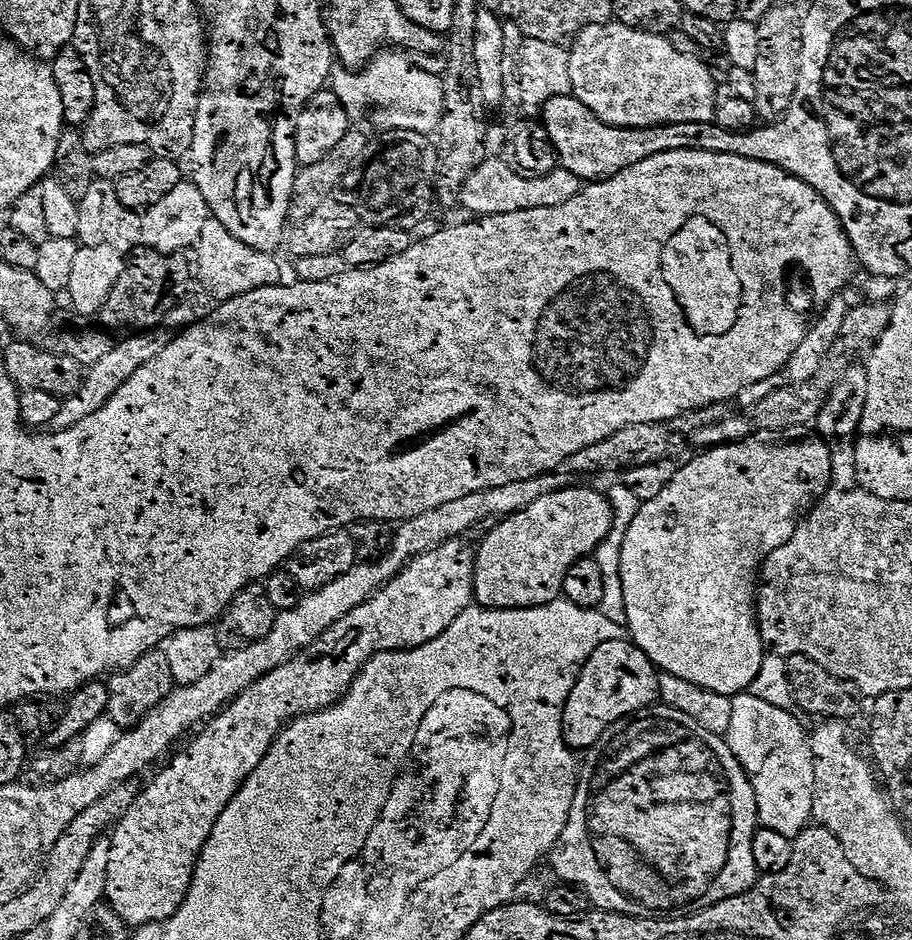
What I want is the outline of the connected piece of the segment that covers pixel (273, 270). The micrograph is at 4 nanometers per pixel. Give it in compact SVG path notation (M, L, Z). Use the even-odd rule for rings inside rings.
M215 218L208 219L200 240L194 245L194 268L200 271L200 280L217 296L217 301L232 300L235 296L250 294L259 288L273 288L285 283L284 268L270 252L259 252L242 242Z

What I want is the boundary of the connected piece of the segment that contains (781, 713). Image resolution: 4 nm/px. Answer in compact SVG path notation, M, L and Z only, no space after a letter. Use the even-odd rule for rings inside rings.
M741 694L733 699L734 718L730 718L730 730L726 734L728 748L752 784L759 823L795 838L812 820L816 779L810 736L786 709L752 695Z

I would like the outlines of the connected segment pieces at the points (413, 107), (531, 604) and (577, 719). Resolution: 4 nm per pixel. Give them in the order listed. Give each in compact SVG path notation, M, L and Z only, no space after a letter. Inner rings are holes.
M384 50L359 70L337 71L330 80L331 91L336 93L349 117L356 118L371 108L385 108L392 112L396 128L435 133L444 116L444 81L437 73L435 76L411 64L403 55L407 56L400 50Z
M569 486L558 490L554 494L546 494L546 498L538 498L538 502L534 502L532 506L526 506L526 510L522 510L513 516L505 516L495 525L496 528L481 544L476 548L476 573L474 574L474 600L481 608L537 608L538 606L546 606L550 602L561 599L562 593L565 591L565 584L569 570L575 563L584 557L591 557L596 551L595 548L605 543L612 529L612 506L609 497L603 496L600 492L595 492L592 488L575 488Z
M631 639L606 642L602 646L598 646L598 650L594 650L594 654L588 659L586 666L580 672L570 698L564 704L564 740L568 743L568 747L573 750L579 750L579 748L588 748L584 750L590 750L592 749L590 747L599 743L601 735L610 725L624 720L642 709L644 700L648 700L651 704L657 703L659 695L660 676L658 675L658 669L649 660L645 652L632 643ZM650 680L652 680L652 693L654 694L648 694L648 688L646 688L650 684Z

